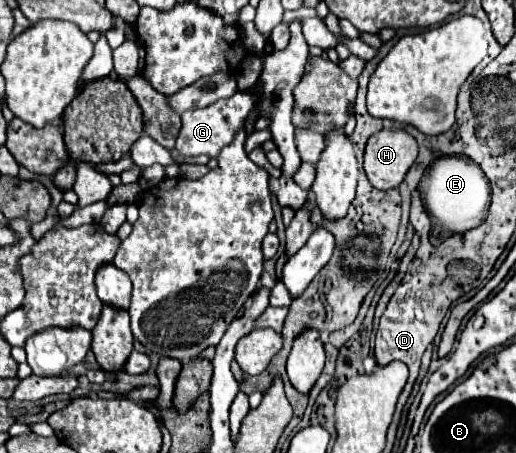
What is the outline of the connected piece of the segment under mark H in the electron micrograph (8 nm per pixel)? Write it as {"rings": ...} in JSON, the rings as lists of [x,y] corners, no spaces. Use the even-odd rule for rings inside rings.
{"rings":[[[398,129],[394,133],[378,131],[366,143],[364,171],[372,187],[388,191],[398,187],[412,163],[416,161],[418,145],[412,135]]]}

